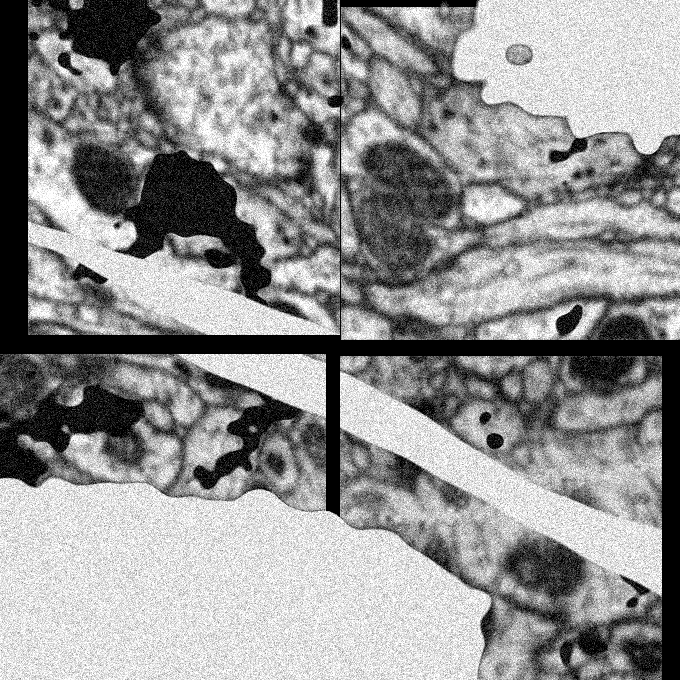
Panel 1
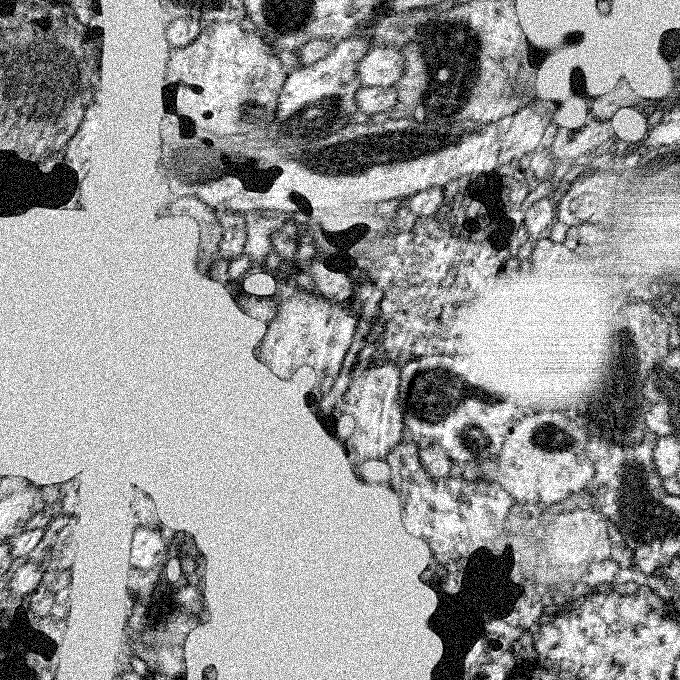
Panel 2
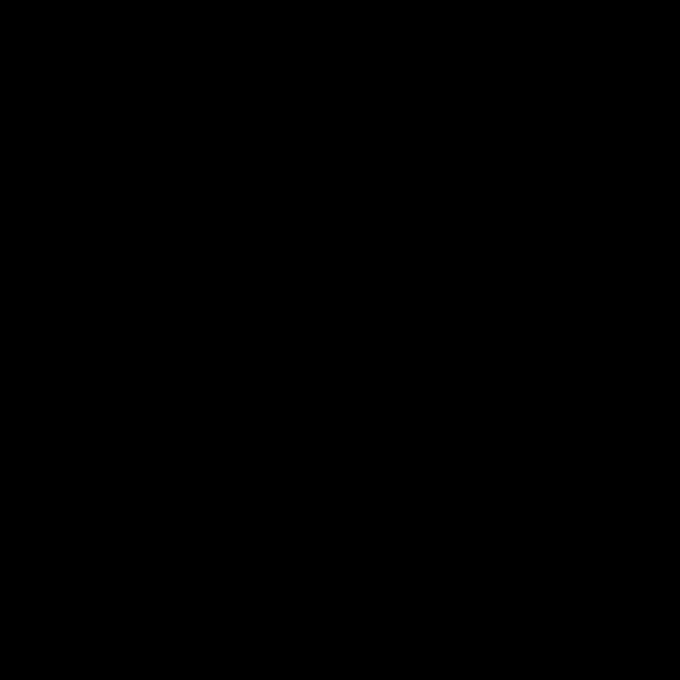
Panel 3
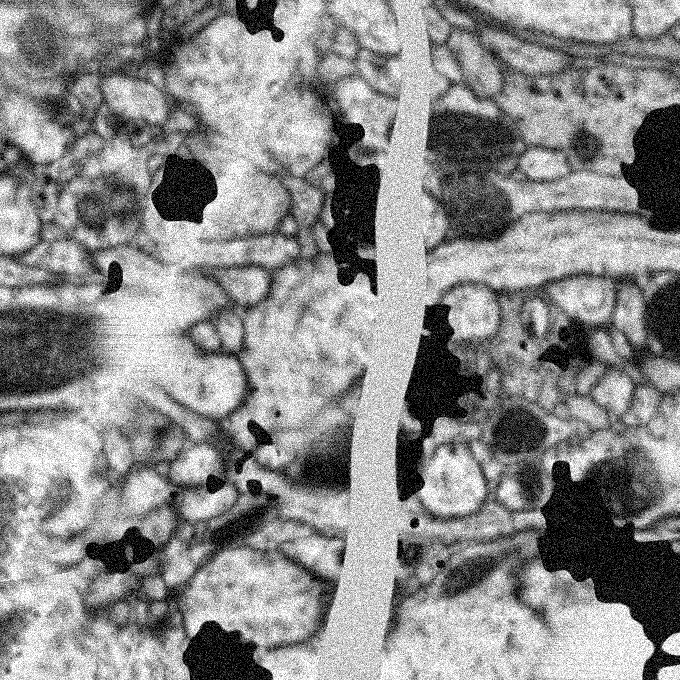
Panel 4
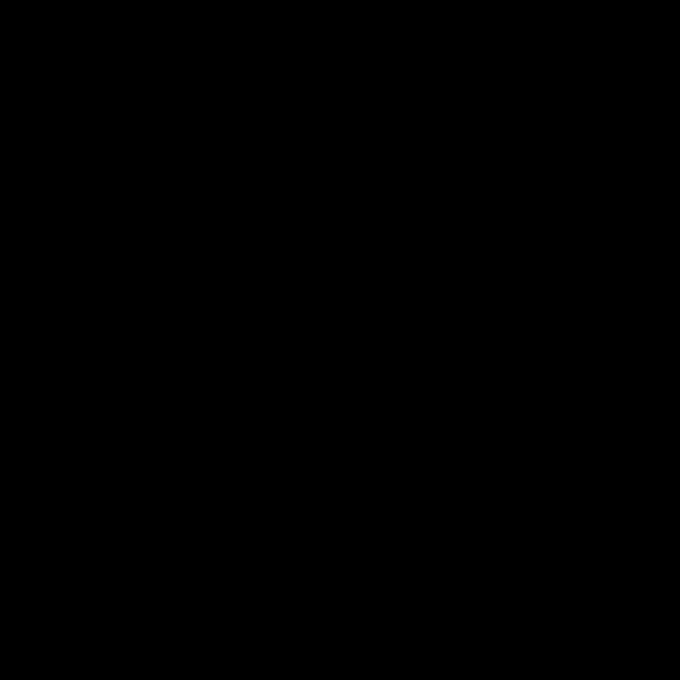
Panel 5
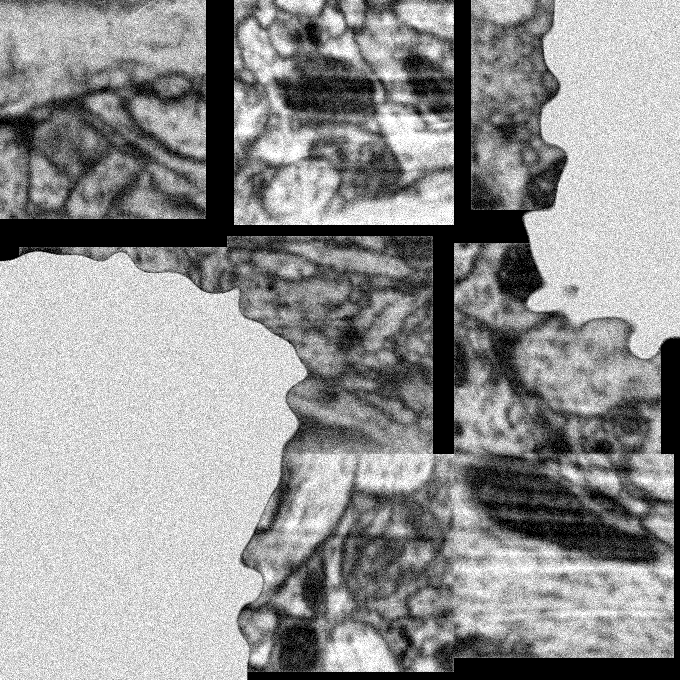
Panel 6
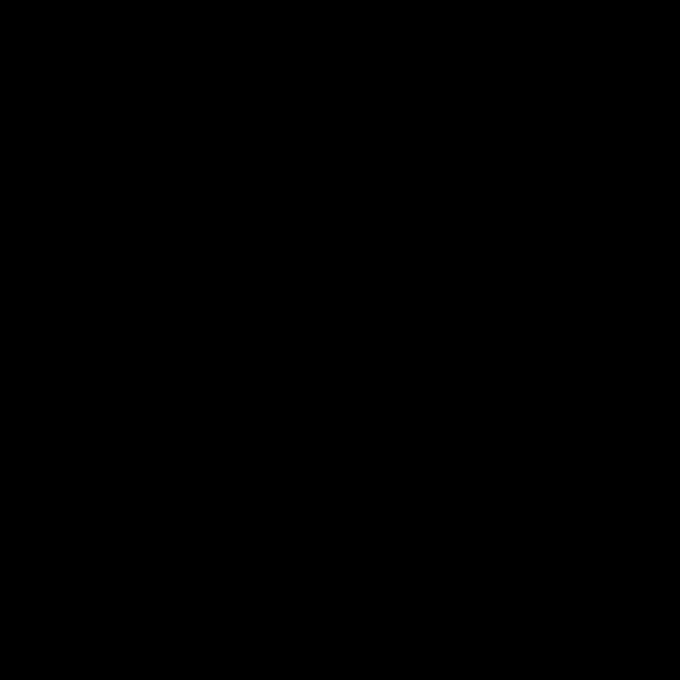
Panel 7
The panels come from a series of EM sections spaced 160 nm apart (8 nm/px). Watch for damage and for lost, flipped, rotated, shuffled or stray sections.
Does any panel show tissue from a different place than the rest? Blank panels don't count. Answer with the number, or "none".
2

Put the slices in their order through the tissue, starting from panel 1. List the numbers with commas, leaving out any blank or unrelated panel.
1, 4, 6

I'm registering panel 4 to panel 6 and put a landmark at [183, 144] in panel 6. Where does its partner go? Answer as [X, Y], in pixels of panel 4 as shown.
[224, 401]

